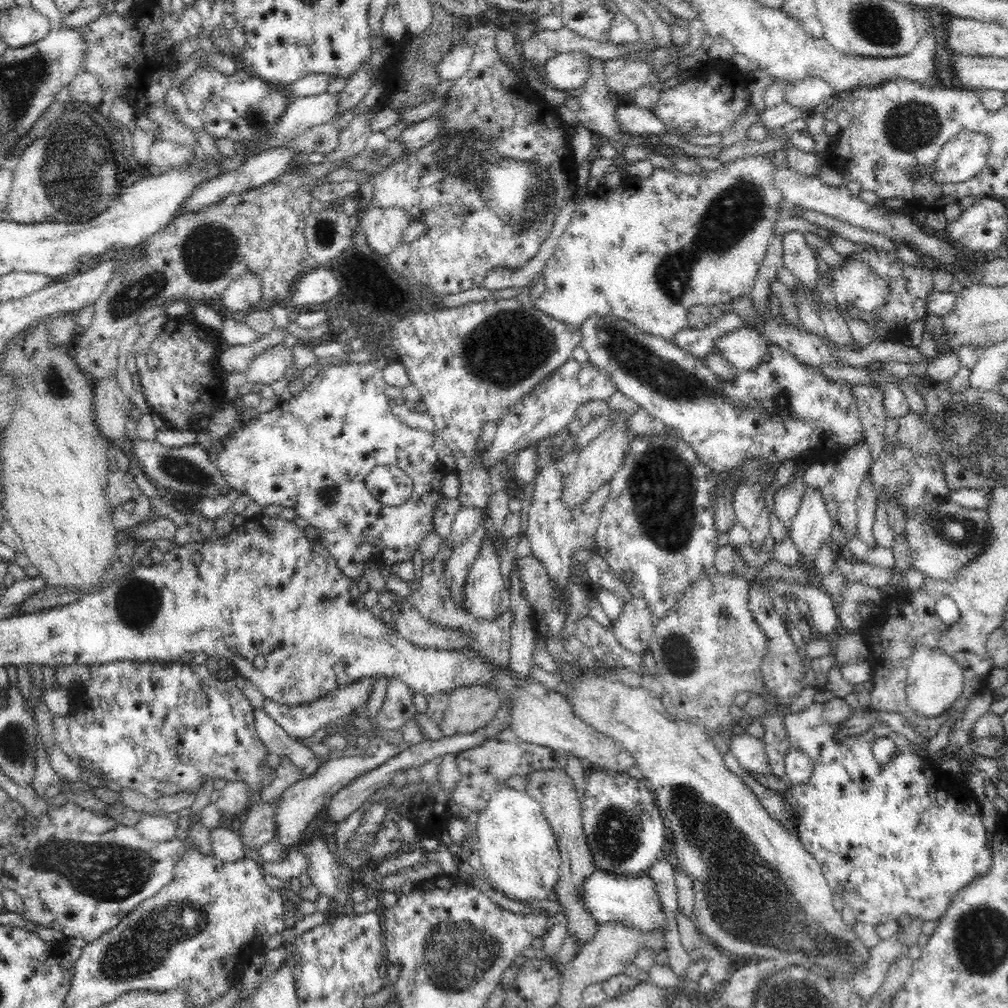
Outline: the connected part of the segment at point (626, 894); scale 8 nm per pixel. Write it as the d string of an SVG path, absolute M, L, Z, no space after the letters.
M597 868L584 880L578 895L582 897L586 911L590 911L600 925L621 922L630 928L639 928L644 932L654 932L654 930L665 932L668 926L668 918L656 894L656 883L648 874L627 874L625 877L620 877Z

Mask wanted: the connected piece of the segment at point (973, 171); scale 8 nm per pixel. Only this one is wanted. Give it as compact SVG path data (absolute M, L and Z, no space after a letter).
M982 133L956 134L940 151L931 171L934 183L963 183L974 178L987 165L990 139Z

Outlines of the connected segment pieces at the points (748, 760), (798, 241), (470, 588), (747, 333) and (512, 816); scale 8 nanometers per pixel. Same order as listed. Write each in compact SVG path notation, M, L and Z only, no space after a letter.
M748 733L735 734L731 738L730 751L746 770L771 774L762 739L754 738Z
M788 231L783 234L784 266L790 270L797 282L812 290L816 288L818 280L818 259L816 253L806 243L804 233L800 231Z
M486 537L482 550L472 564L464 586L461 609L477 620L498 620L510 608L510 591L500 574L499 547Z
M744 325L714 342L718 352L724 354L723 358L740 373L761 364L768 346L767 340L758 331L752 330L752 327L744 328Z
M508 786L491 794L484 808L473 818L478 831L477 853L482 864L482 874L486 882L496 891L515 901L546 899L555 890L561 873L561 854L552 827L544 816L539 802L526 791L520 792Z

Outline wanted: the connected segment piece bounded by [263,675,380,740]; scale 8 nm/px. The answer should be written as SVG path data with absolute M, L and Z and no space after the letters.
M380 675L364 677L360 682L348 684L348 686L344 686L344 688L340 688L340 690L336 690L331 694L324 695L312 703L291 707L274 702L274 700L265 700L263 707L268 715L270 715L284 731L288 732L290 737L294 737L296 740L300 737L306 738L312 736L316 730L320 730L320 728L327 727L328 729L334 729L333 725L336 726L336 724L338 724L340 726L340 724L342 724L342 716L350 715L358 708L363 709L374 691L374 684L378 678L380 678Z

